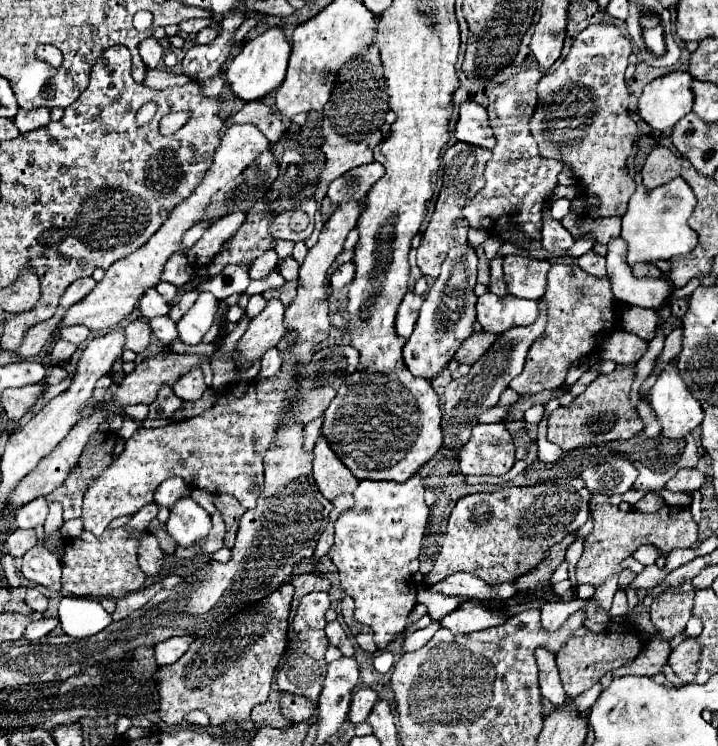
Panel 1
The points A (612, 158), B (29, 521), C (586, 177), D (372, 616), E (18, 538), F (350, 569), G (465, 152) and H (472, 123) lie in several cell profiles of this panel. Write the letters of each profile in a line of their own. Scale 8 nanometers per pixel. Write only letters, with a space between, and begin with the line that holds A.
A C
B
D F
E
G
H

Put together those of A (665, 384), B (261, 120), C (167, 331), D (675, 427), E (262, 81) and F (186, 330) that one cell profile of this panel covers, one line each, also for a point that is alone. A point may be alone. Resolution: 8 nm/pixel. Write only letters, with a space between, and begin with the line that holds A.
A D
B
C
E
F

